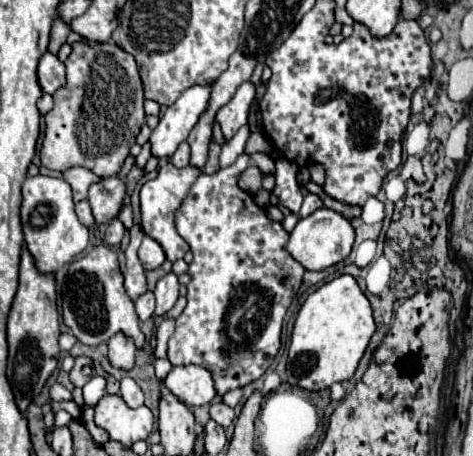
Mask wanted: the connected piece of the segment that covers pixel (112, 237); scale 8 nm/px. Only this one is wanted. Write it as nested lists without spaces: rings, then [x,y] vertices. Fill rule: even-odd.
[[[114,218],[114,220],[106,226],[106,230],[104,230],[104,242],[106,242],[108,246],[118,246],[120,240],[122,240],[122,236],[124,236],[124,232],[126,232],[126,228],[122,226],[122,222],[120,222],[118,218]]]

